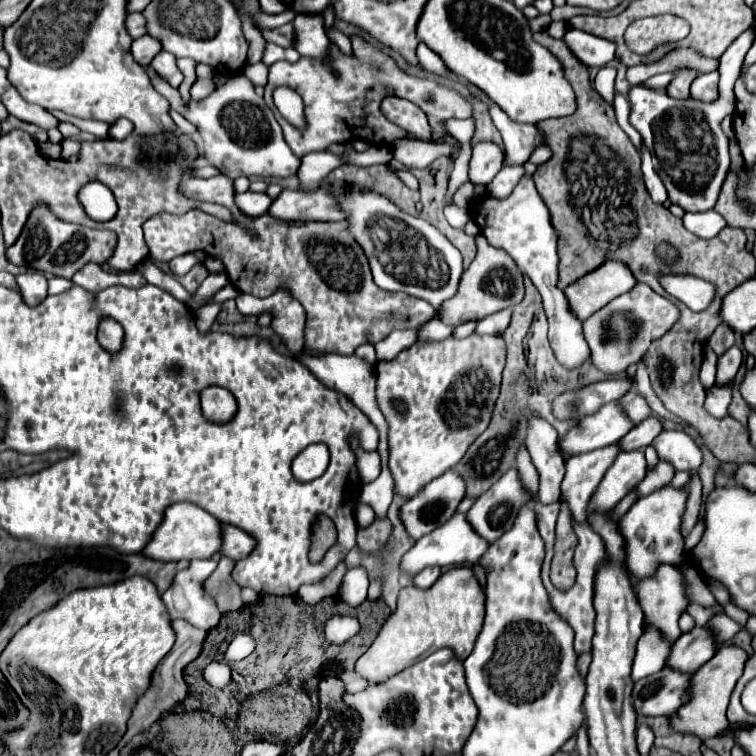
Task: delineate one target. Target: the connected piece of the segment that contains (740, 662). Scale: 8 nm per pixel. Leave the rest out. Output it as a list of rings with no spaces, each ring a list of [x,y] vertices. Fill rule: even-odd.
[[[723,645],[713,659],[709,659],[699,671],[695,671],[693,675],[693,691],[691,691],[691,701],[683,707],[679,707],[679,711],[675,715],[671,715],[671,723],[677,731],[691,731],[695,733],[699,739],[709,739],[713,735],[717,735],[721,729],[727,727],[727,703],[731,697],[731,691],[735,687],[735,683],[739,681],[739,677],[743,675],[743,667],[747,663],[749,655],[737,647],[737,645]]]

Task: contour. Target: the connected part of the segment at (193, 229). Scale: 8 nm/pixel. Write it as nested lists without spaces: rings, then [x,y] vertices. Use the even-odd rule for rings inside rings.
[[[217,175],[217,177],[211,177],[211,179],[197,179],[197,177],[191,177],[191,179],[187,179],[187,181],[183,183],[183,193],[185,193],[187,197],[193,197],[193,199],[201,199],[201,201],[211,201],[211,203],[221,203],[221,205],[225,205],[225,207],[235,215],[237,223],[221,221],[221,219],[217,219],[217,217],[213,217],[213,215],[207,215],[207,213],[203,213],[203,211],[189,211],[189,213],[185,213],[185,215],[171,215],[171,213],[159,213],[159,215],[153,215],[153,217],[149,217],[149,219],[143,223],[143,233],[145,233],[145,241],[147,241],[147,245],[149,245],[151,257],[157,259],[157,261],[171,261],[173,257],[179,257],[179,255],[185,255],[185,253],[191,253],[191,251],[203,251],[205,255],[213,255],[213,257],[217,257],[217,259],[221,259],[221,261],[225,263],[229,281],[231,281],[241,293],[249,293],[249,295],[255,295],[255,297],[269,297],[269,295],[273,295],[277,289],[285,287],[285,289],[291,293],[291,297],[297,299],[297,301],[305,307],[305,311],[307,311],[305,347],[315,349],[315,351],[327,351],[327,353],[351,355],[359,345],[369,343],[369,341],[375,345],[377,341],[385,339],[393,329],[415,329],[415,327],[421,327],[423,323],[427,323],[429,319],[433,319],[433,305],[427,303],[425,299],[415,299],[415,297],[411,297],[411,295],[407,295],[407,293],[389,293],[389,291],[379,289],[379,287],[375,285],[373,277],[371,277],[371,271],[369,271],[369,263],[367,263],[365,253],[363,253],[363,275],[361,275],[361,247],[359,247],[359,243],[355,243],[355,239],[351,239],[351,233],[347,231],[347,221],[339,221],[339,223],[297,221],[297,223],[293,223],[293,229],[291,229],[291,223],[289,223],[289,221],[275,219],[275,217],[271,217],[269,213],[263,213],[263,215],[251,219],[249,215],[243,215],[243,213],[239,211],[239,207],[235,205],[235,187],[233,187],[233,179],[227,179],[225,175]],[[245,227],[253,227],[253,229],[257,231],[257,239],[251,237],[251,235],[245,231]]]

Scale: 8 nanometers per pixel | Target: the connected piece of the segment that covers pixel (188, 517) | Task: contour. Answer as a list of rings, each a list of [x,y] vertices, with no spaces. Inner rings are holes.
[[[175,503],[165,509],[165,519],[157,527],[143,555],[157,561],[181,561],[181,559],[191,561],[191,559],[211,559],[219,551],[221,551],[221,521],[197,505]]]

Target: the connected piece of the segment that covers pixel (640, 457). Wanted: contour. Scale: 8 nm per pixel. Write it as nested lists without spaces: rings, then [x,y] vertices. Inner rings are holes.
[[[643,449],[623,451],[615,459],[611,469],[605,473],[599,489],[591,497],[587,511],[591,511],[591,507],[597,511],[607,511],[615,507],[629,491],[633,491],[643,481],[645,473],[647,473],[647,461]]]

